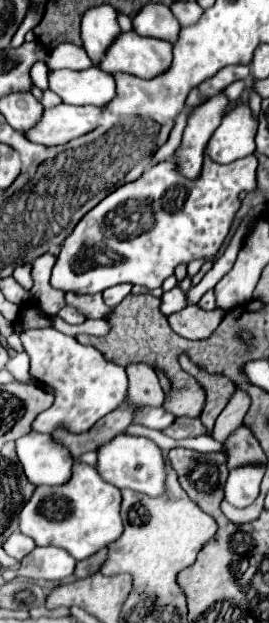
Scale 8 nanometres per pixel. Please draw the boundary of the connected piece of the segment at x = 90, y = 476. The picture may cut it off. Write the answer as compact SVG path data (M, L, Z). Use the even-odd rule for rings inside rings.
M75 463L73 477L69 483L61 487L37 487L29 503L23 507L19 515L19 529L31 537L37 545L53 545L69 551L77 561L83 561L95 555L99 549L105 549L109 543L117 541L123 535L123 521L121 521L121 491L111 483L105 483L101 475L97 475L95 465Z

